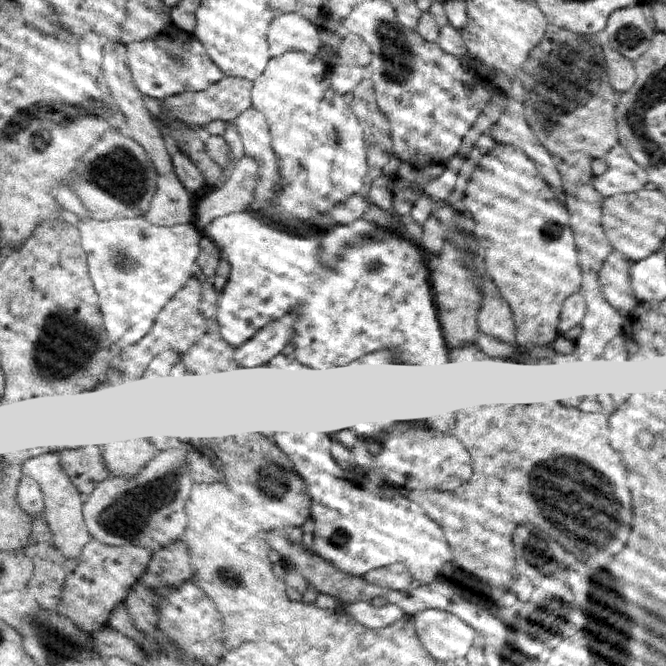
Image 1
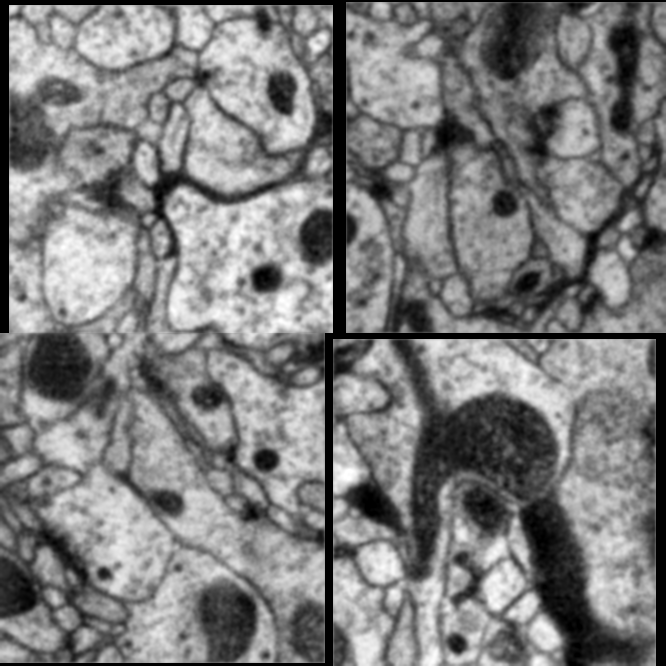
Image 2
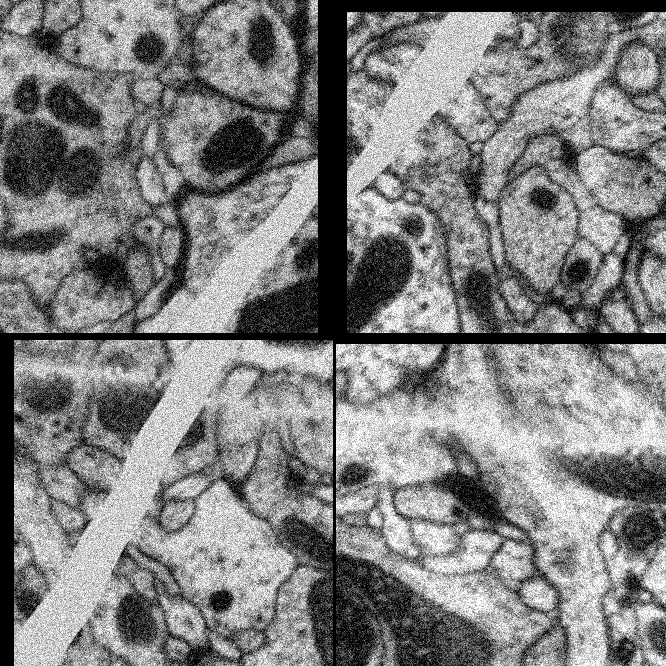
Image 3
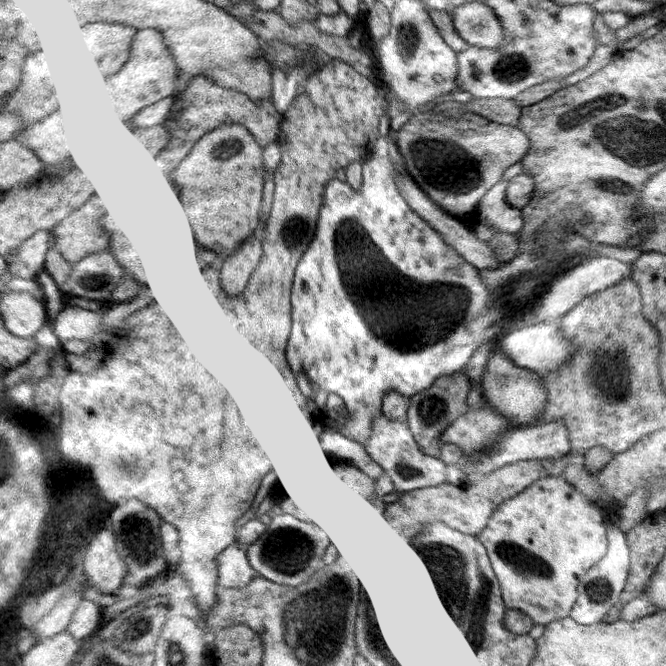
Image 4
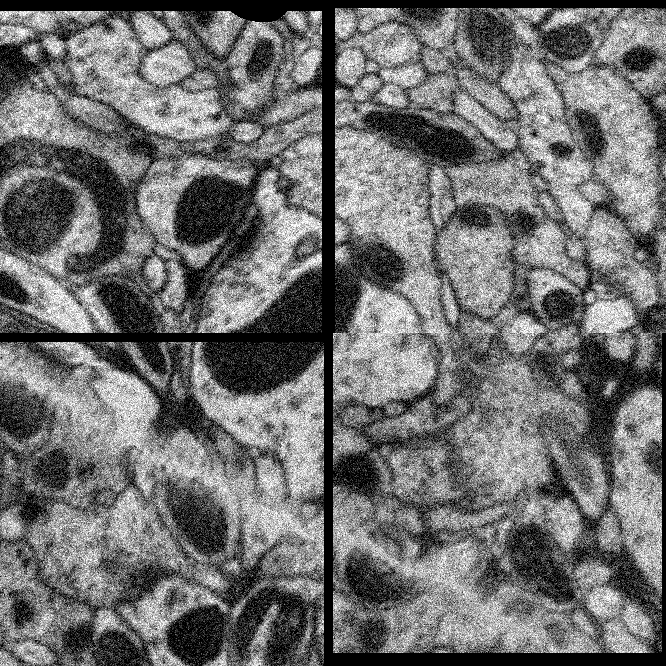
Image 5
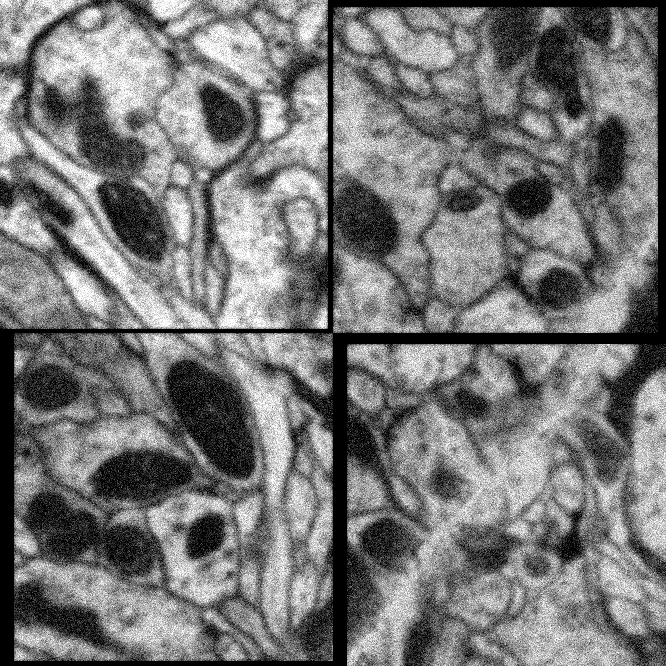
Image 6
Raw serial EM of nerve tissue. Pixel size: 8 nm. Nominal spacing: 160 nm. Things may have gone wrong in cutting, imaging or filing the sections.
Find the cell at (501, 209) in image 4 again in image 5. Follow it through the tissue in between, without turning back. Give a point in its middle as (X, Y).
(173, 295)

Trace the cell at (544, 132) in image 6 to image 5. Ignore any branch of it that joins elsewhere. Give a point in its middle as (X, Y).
(500, 134)

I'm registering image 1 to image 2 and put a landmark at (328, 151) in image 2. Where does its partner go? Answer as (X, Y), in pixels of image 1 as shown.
(374, 185)

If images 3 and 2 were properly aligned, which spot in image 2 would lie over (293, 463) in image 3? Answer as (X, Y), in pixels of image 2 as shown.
(178, 445)

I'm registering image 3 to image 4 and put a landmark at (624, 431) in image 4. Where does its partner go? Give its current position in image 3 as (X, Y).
(112, 450)

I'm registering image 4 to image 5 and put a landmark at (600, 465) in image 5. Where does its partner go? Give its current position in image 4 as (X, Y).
(66, 467)

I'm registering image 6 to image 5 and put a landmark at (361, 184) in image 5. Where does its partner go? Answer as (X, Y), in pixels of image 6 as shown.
(371, 154)

